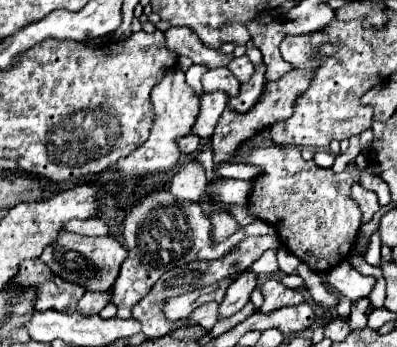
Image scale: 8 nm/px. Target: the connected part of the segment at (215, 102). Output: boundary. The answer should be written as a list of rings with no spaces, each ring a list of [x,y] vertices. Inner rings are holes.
[[[224,92],[202,94],[200,96],[200,114],[198,114],[198,120],[192,128],[192,132],[200,138],[210,138],[226,104],[228,104],[228,96]]]

